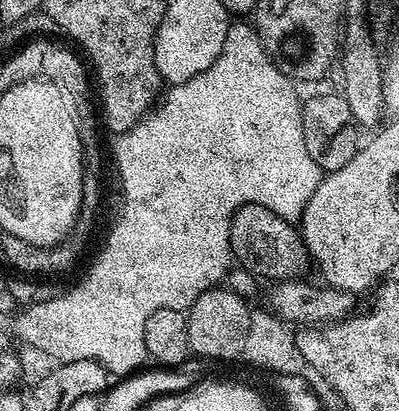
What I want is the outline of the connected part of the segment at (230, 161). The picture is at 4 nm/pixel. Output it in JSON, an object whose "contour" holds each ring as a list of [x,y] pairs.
{"contour":[[[235,21],[230,24],[221,53],[213,61],[213,65],[191,80],[172,86],[169,90],[171,92],[168,95],[166,92],[158,100],[154,109],[148,111],[127,131],[122,132],[116,138],[119,140],[112,145],[111,151],[115,154],[116,165],[119,166],[119,179],[123,182],[123,208],[120,209],[119,216],[116,217],[115,224],[112,225],[111,232],[108,233],[107,240],[99,251],[99,256],[92,261],[91,268],[84,273],[80,283],[70,284],[71,295],[66,295],[64,299],[56,300],[54,303],[35,307],[35,310],[29,311],[23,315],[22,319],[19,319],[18,330],[22,332],[22,337],[31,340],[36,347],[52,353],[56,358],[56,364],[92,359],[115,377],[130,375],[131,372],[127,370],[127,367],[131,368],[133,373],[138,372],[148,362],[145,349],[145,317],[149,317],[149,313],[155,313],[162,307],[180,309],[191,307],[193,301],[201,297],[201,293],[224,282],[223,251],[225,255],[225,248],[231,242],[231,218],[234,217],[235,210],[246,203],[256,203],[265,205],[265,209],[273,209],[273,213],[277,213],[283,219],[302,220],[303,210],[309,205],[309,199],[313,197],[317,185],[323,179],[324,172],[319,169],[317,162],[313,161],[313,157],[305,149],[305,138],[302,133],[303,104],[301,95],[295,92],[296,84],[271,59],[256,28],[250,22],[248,24],[243,22],[247,21]]]}

